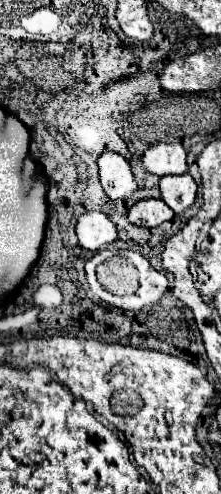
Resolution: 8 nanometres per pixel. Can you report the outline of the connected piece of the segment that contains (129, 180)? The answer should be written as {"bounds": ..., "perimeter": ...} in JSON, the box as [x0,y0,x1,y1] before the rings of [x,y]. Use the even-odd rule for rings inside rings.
{"bounds":[97,152,137,200],"perimeter":[[[103,152],[97,160],[97,166],[101,186],[111,200],[125,200],[137,192],[137,182],[131,174],[131,166],[123,156],[115,152]]]}

